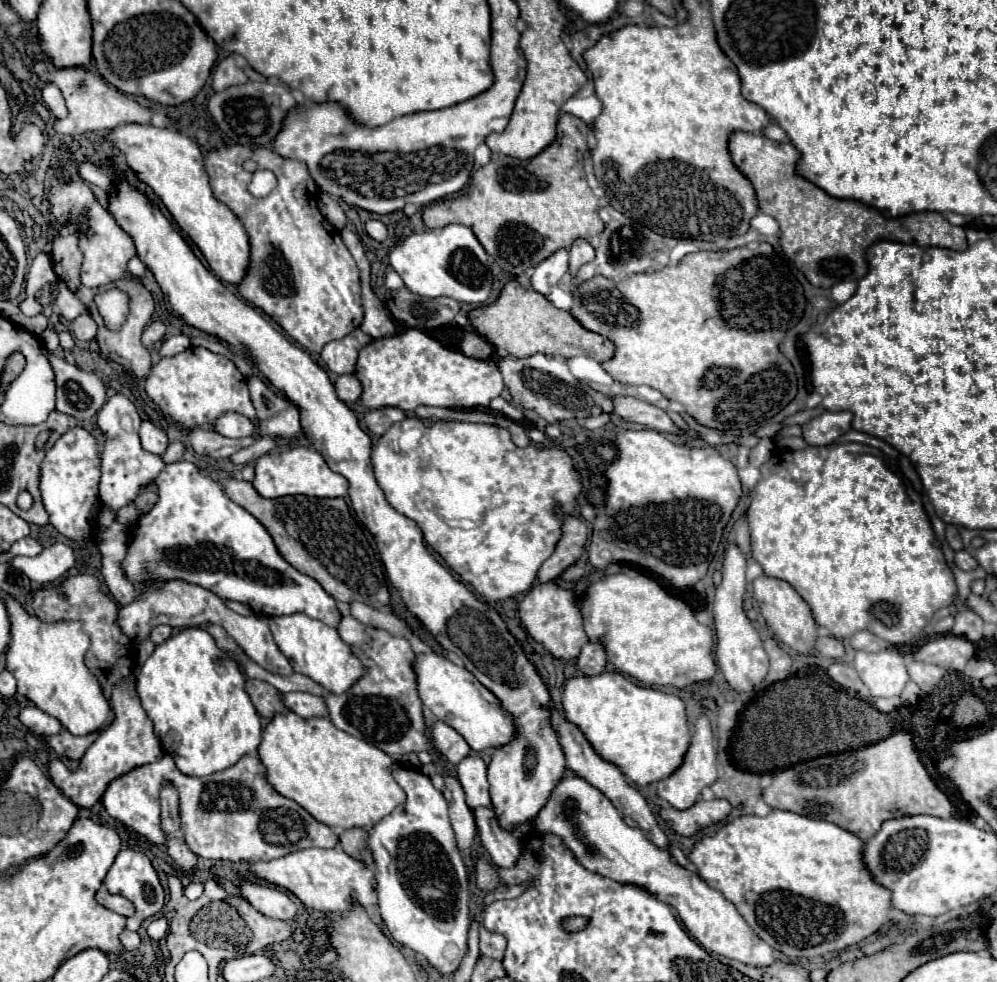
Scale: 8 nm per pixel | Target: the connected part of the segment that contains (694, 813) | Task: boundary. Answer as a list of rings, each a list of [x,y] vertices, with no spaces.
[[[698,800],[694,806],[686,810],[676,810],[668,804],[662,804],[660,816],[674,832],[682,836],[694,836],[702,828],[724,820],[730,814],[730,810],[732,806],[728,804],[728,800],[712,800],[712,802]]]

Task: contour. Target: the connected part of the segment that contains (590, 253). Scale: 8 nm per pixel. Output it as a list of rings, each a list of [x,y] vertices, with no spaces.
[[[578,238],[574,240],[572,248],[570,248],[570,274],[574,276],[574,272],[578,272],[578,268],[586,262],[594,260],[594,248],[588,240],[584,238]]]

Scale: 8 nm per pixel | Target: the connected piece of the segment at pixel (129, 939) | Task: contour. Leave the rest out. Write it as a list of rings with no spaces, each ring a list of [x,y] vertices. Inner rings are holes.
[[[126,932],[126,934],[120,934],[120,942],[122,942],[122,946],[126,950],[130,950],[132,954],[136,954],[138,952],[138,946],[140,946],[140,936]]]

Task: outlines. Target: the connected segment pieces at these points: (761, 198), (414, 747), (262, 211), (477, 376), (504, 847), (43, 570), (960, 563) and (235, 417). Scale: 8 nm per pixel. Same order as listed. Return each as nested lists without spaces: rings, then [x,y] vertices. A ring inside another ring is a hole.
[[[738,130],[730,134],[728,150],[734,166],[752,182],[760,212],[776,218],[780,224],[780,246],[784,254],[814,286],[832,288],[844,280],[860,280],[868,272],[864,256],[866,248],[878,240],[898,240],[904,244],[914,242],[922,248],[968,248],[964,228],[952,226],[938,212],[914,213],[896,220],[882,216],[876,208],[862,202],[836,200],[828,196],[824,190],[796,174],[798,150],[788,142],[774,142],[762,134]]]
[[[344,616],[340,626],[338,626],[338,634],[340,638],[352,648],[352,652],[360,658],[360,662],[364,664],[366,672],[358,678],[356,684],[350,686],[350,690],[342,692],[342,694],[334,694],[328,692],[326,688],[322,688],[320,684],[316,684],[312,678],[304,676],[304,674],[292,674],[292,676],[276,676],[266,672],[262,666],[254,664],[248,656],[240,654],[234,656],[236,662],[244,668],[244,674],[248,678],[258,678],[264,680],[268,684],[272,684],[274,688],[278,688],[280,692],[310,692],[314,696],[320,696],[326,700],[326,708],[330,714],[330,720],[334,722],[336,728],[380,748],[382,752],[386,752],[392,758],[410,754],[410,752],[430,752],[434,766],[444,772],[440,762],[448,762],[438,750],[432,748],[428,734],[426,734],[426,726],[424,726],[424,714],[422,714],[422,700],[418,698],[418,690],[416,690],[416,676],[412,670],[414,664],[414,652],[410,648],[410,642],[402,636],[392,636],[386,630],[380,628],[372,628],[366,624],[360,624],[358,620],[354,620],[352,616]]]
[[[234,144],[228,148],[220,148],[220,150],[210,150],[204,156],[204,170],[210,178],[210,188],[212,194],[226,204],[236,218],[242,222],[248,240],[250,240],[250,266],[242,278],[242,282],[236,286],[238,292],[256,308],[264,310],[270,318],[274,318],[284,332],[296,340],[300,346],[304,346],[304,350],[308,352],[320,352],[324,348],[324,344],[332,342],[332,340],[340,340],[344,336],[348,336],[352,330],[356,330],[362,322],[364,310],[360,304],[360,276],[358,276],[358,266],[354,262],[354,258],[350,256],[348,248],[344,246],[344,242],[340,240],[338,234],[338,246],[334,242],[334,226],[320,214],[318,208],[318,196],[320,190],[316,186],[316,182],[312,180],[308,166],[304,162],[298,160],[288,160],[282,158],[280,154],[276,154],[274,150],[268,148],[248,148],[242,144]],[[244,160],[256,160],[258,168],[266,168],[272,170],[278,178],[278,186],[270,192],[270,196],[266,198],[254,198],[248,192],[248,184],[252,180],[252,174],[246,172],[242,168]]]
[[[416,328],[376,338],[366,344],[358,354],[354,376],[362,384],[360,402],[366,408],[394,406],[404,412],[412,412],[422,404],[444,408],[488,408],[504,390],[502,374],[494,362],[468,358],[462,352],[448,350]]]
[[[472,808],[472,816],[476,820],[480,844],[490,854],[492,862],[502,868],[514,866],[522,852],[520,838],[516,838],[498,824],[492,808]]]
[[[52,544],[44,548],[38,556],[26,558],[26,556],[14,556],[10,564],[24,572],[30,580],[38,584],[48,584],[54,582],[56,578],[64,576],[72,566],[74,566],[74,548],[70,544]]]
[[[958,550],[958,552],[954,554],[954,562],[956,562],[956,566],[958,566],[960,570],[974,570],[974,568],[978,566],[978,562],[976,562],[966,550]]]
[[[226,412],[226,414],[218,416],[218,420],[214,422],[214,430],[228,438],[246,438],[256,432],[256,426],[250,418],[246,418],[242,414]]]

